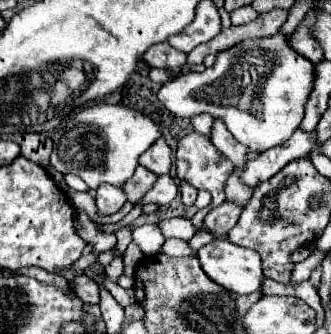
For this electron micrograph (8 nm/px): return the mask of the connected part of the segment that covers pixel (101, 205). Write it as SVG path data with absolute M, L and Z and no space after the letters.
M101 184L97 190L95 190L95 204L99 208L101 214L113 214L117 212L127 200L127 194L117 188L117 186L111 186L111 184Z

